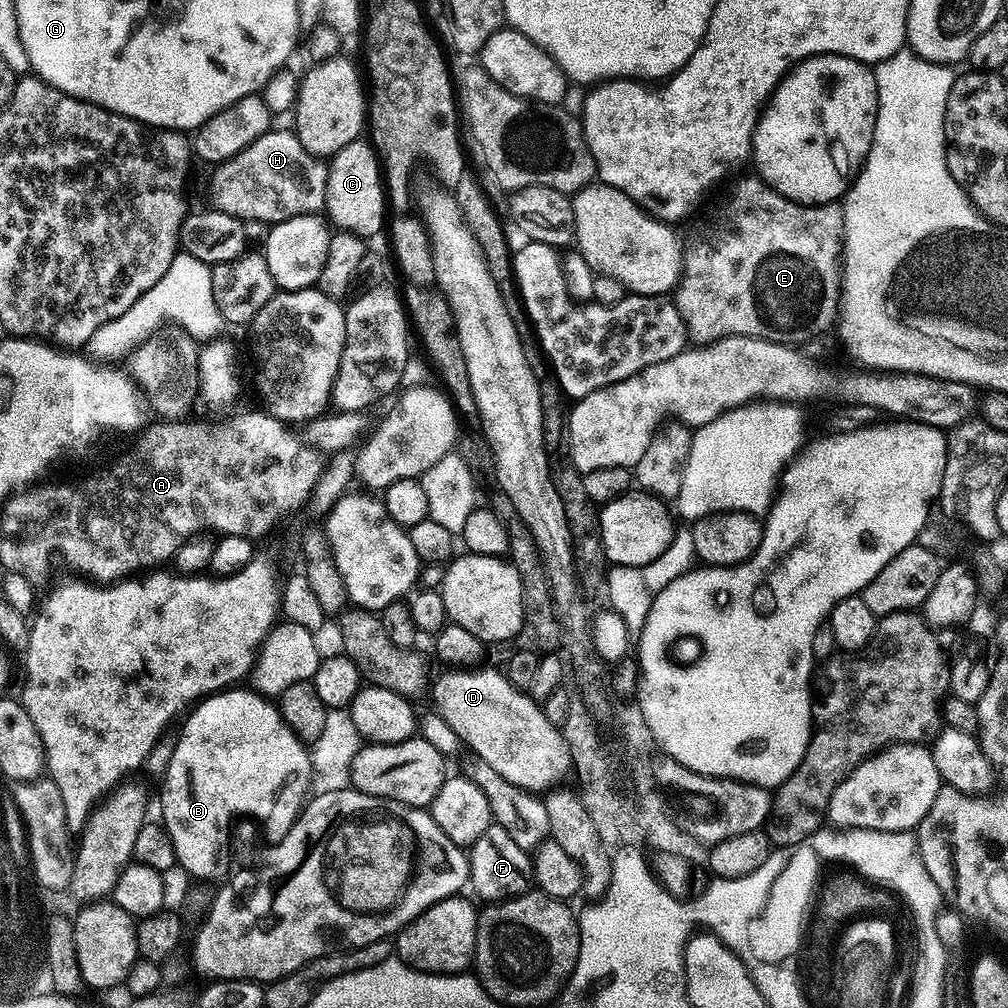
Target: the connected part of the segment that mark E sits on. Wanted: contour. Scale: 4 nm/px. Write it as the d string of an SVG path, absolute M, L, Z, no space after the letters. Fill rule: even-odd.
M751 174L740 180L732 188L732 193L725 200L716 204L716 209L705 218L692 241L682 248L683 267L679 283L674 289L674 303L682 314L684 325L688 328L689 341L700 346L707 346L724 336L757 336L770 342L804 346L811 336L824 332L835 325L838 320L838 289L842 284L842 237L844 234L844 209L839 203L829 204L795 204L778 194L770 185L765 184L759 175Z

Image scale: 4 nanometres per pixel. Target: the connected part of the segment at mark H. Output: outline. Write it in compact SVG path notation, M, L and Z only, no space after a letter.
M276 131L262 134L262 138L246 146L246 150L211 169L208 192L212 195L213 209L245 222L257 220L263 226L271 226L295 216L310 216L323 209L328 164L323 159L311 156L302 142L298 142L295 131Z

